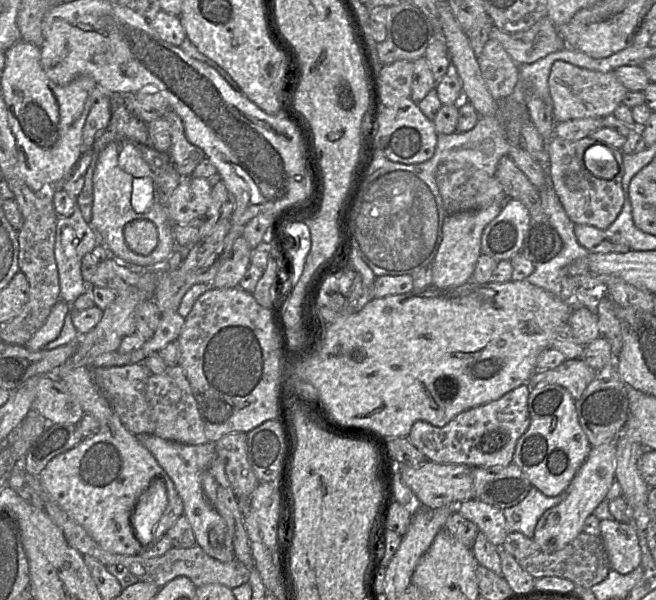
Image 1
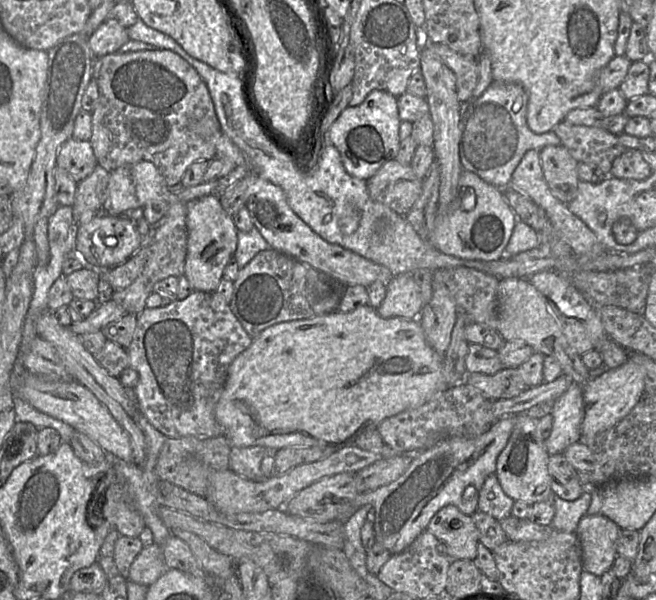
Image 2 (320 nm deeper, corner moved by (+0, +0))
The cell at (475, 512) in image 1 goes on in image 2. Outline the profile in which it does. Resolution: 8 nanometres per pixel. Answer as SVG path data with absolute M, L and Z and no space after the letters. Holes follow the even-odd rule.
M446 505L439 509L426 530L439 540L442 552L452 561L476 558L478 530L471 515L462 513L456 506Z

